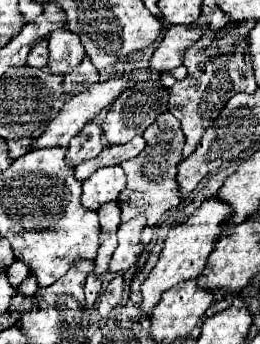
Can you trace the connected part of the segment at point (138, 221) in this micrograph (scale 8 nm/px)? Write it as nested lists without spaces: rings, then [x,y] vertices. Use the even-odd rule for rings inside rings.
[[[135,217],[127,223],[119,225],[119,247],[115,249],[111,263],[109,263],[109,271],[117,273],[117,271],[127,271],[129,267],[133,267],[143,251],[141,247],[141,233],[147,225],[145,217]]]

